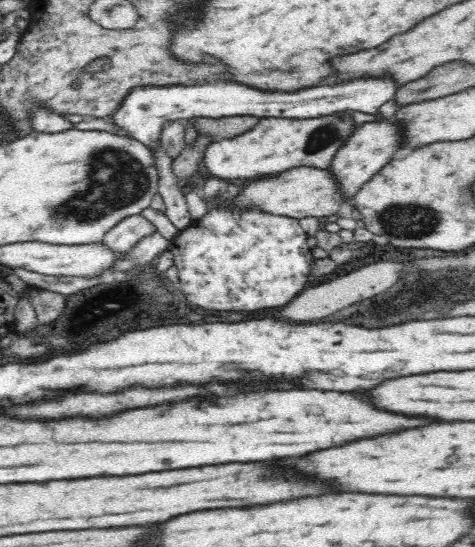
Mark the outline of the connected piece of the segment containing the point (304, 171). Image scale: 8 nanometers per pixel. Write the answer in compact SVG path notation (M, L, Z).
M303 166L283 171L282 173L261 180L253 180L242 186L233 198L224 202L213 203L205 201L206 209L221 210L221 208L236 208L238 212L247 210L263 210L267 214L279 214L287 218L319 218L319 216L331 216L338 214L341 206L346 203L344 196L340 194L338 184L330 175L330 170L319 170L315 167Z

